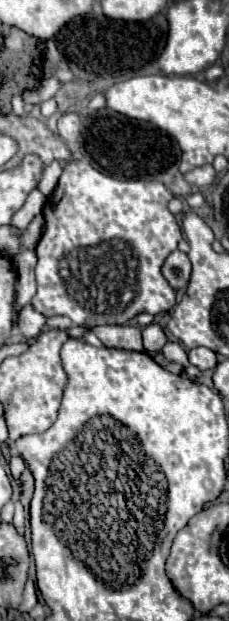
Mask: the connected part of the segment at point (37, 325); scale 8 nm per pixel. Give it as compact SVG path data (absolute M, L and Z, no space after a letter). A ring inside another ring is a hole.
M26 306L20 310L18 328L26 340L34 340L42 332L44 324L46 324L46 318L42 318L42 314L38 314L32 306Z

